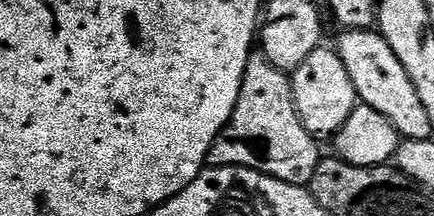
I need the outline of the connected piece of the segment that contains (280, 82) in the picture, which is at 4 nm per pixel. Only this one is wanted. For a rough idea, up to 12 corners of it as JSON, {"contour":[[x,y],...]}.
{"contour":[[248,59],[208,167],[308,187],[322,158],[291,78]]}

